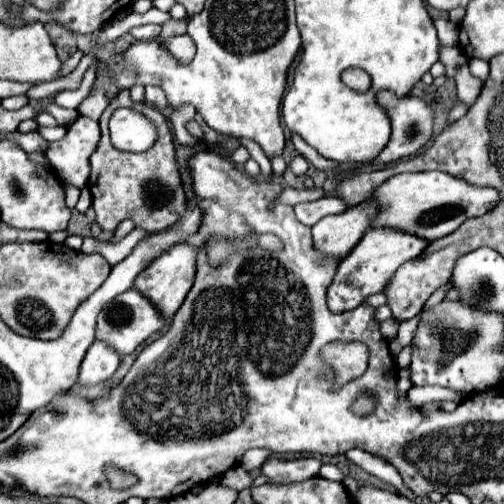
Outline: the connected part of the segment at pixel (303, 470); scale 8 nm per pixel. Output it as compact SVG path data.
M302 457L302 459L292 459L292 461L268 459L262 465L262 475L268 479L268 483L290 485L290 483L300 483L300 481L316 477L320 467L322 467L322 461L314 457Z

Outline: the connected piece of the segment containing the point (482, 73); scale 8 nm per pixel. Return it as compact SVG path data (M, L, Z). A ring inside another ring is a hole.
M472 59L472 61L470 61L470 73L472 73L474 77L486 79L486 77L488 77L488 63L482 61L482 59Z

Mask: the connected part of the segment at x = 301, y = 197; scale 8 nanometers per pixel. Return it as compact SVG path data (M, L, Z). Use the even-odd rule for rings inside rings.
M288 187L288 189L284 189L284 191L280 193L278 201L282 201L282 203L288 203L288 205L295 206L298 203L320 199L324 195L324 190L320 187L315 187L314 190L302 190L294 189L294 187Z

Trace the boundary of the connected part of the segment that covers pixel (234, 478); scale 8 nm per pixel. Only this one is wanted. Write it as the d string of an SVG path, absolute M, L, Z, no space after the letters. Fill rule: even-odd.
M232 467L232 469L228 469L228 471L220 477L220 485L232 487L232 489L236 489L236 491L242 491L244 487L250 487L250 485L252 485L252 479L250 479L250 475L248 475L242 467Z

